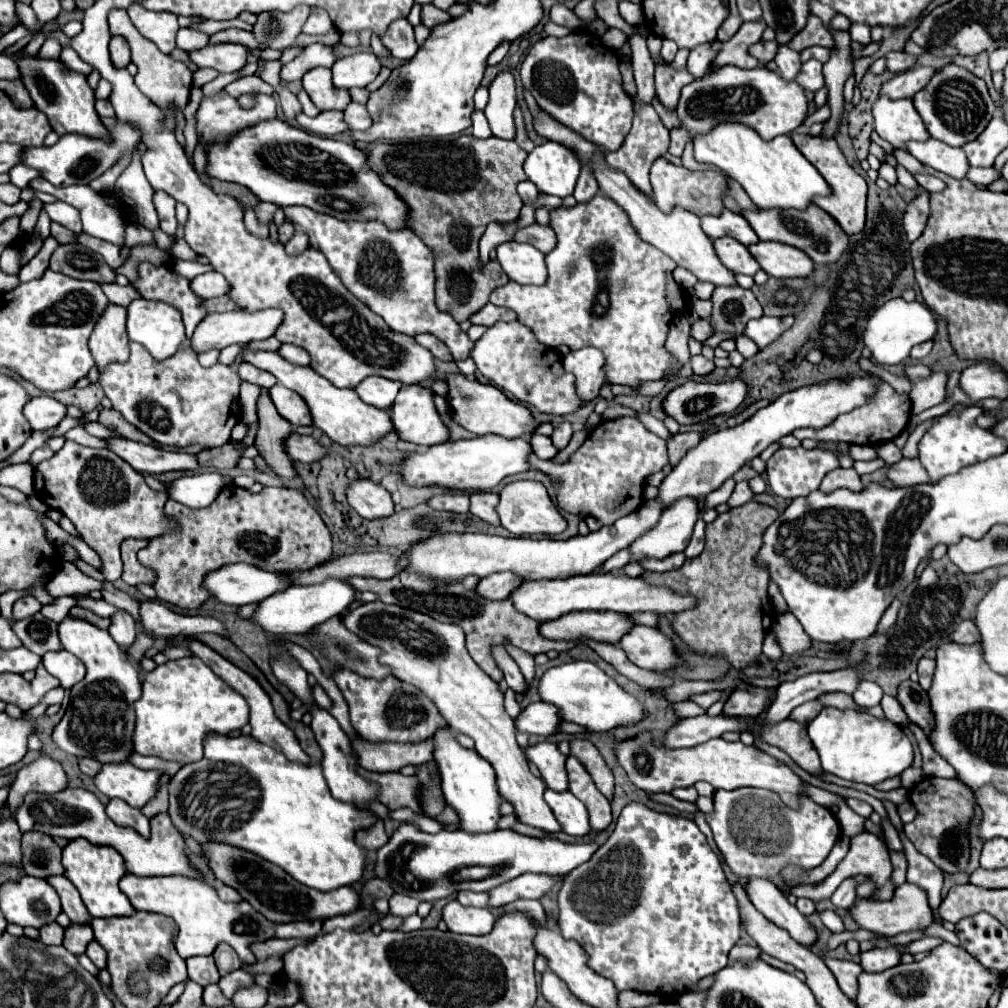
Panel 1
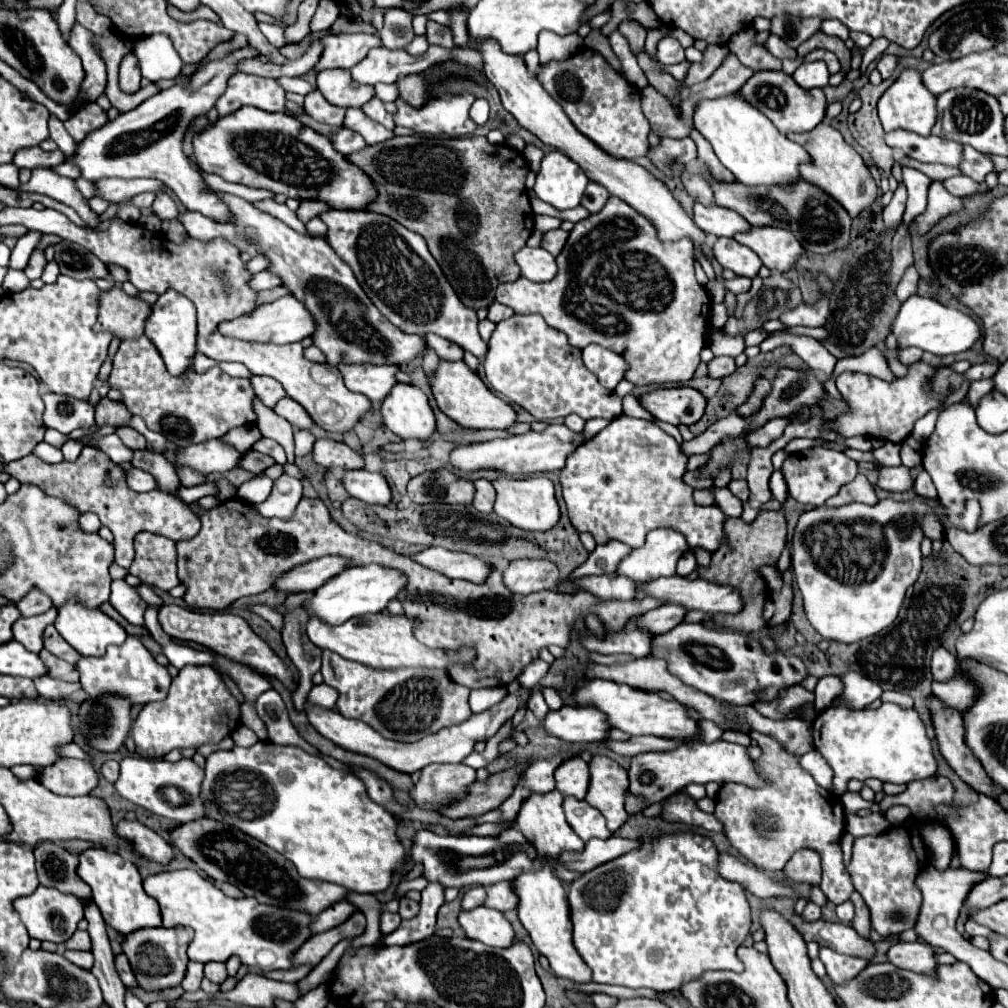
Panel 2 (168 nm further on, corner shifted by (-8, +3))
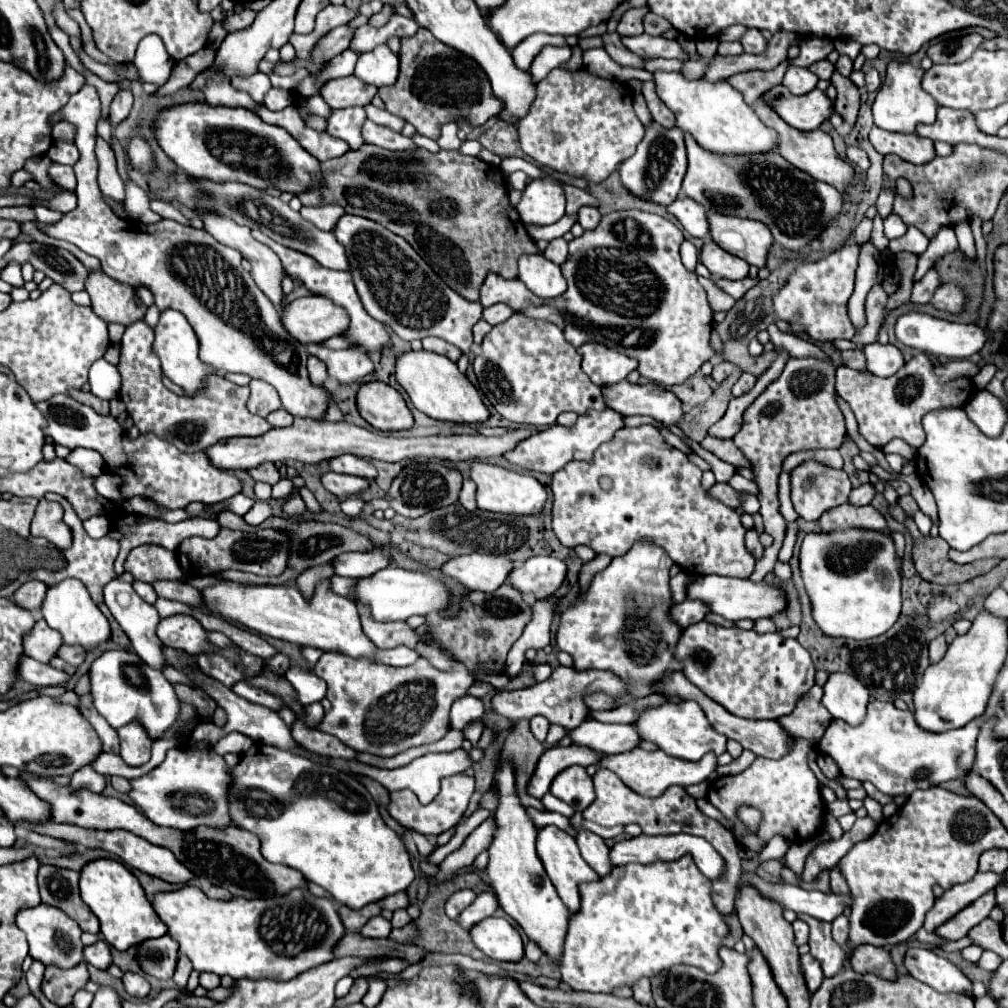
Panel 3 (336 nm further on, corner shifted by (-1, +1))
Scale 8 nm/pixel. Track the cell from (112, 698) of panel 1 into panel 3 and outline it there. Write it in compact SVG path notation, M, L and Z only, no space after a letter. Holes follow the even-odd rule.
M66 579L58 583L56 587L50 587L42 605L42 615L50 629L58 631L62 635L62 641L66 645L80 645L86 651L92 651L104 643L110 641L110 623L102 615L102 611L96 607L96 603L90 599L88 589L78 579Z

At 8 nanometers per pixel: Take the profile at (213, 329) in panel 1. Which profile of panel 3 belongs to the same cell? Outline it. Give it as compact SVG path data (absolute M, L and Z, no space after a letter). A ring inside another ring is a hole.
M308 295L286 303L280 309L284 329L300 343L320 343L340 335L348 327L348 315L338 305L318 295Z

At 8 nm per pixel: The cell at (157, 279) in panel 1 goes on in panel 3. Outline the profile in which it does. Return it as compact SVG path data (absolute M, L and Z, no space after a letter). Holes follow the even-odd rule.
M88 83L82 85L82 89L76 95L72 95L70 101L58 113L54 113L50 117L52 123L58 123L60 119L64 119L64 121L70 121L70 123L76 125L74 145L80 151L80 159L74 165L76 179L78 179L78 207L70 213L64 213L58 223L48 225L48 223L34 221L38 225L38 229L44 231L46 235L54 237L54 239L74 243L84 253L98 257L100 263L102 263L102 271L108 277L116 279L118 283L132 285L132 287L148 287L152 291L154 301L156 301L160 311L164 311L166 307L174 307L174 309L182 311L184 317L188 319L188 323L192 325L192 329L196 331L196 337L200 341L200 359L206 365L214 367L216 371L244 373L252 379L266 381L278 391L280 401L284 403L284 409L288 413L292 413L294 417L302 417L302 419L322 421L326 411L328 411L328 405L332 403L332 395L324 385L314 385L310 381L308 371L306 371L306 359L308 359L306 345L300 345L294 337L286 335L286 331L280 323L278 309L272 305L272 301L266 295L262 295L262 289L258 289L252 275L242 267L242 255L236 249L218 243L204 229L194 229L194 227L180 225L180 223L168 221L168 219L162 219L154 225L144 225L144 223L138 223L138 221L132 221L132 219L120 219L102 201L98 181L96 181L98 161L96 161L96 155L94 155L98 117L100 117L98 91L96 91L96 87L92 87ZM174 255L190 255L190 283L182 275L182 271L176 271Z

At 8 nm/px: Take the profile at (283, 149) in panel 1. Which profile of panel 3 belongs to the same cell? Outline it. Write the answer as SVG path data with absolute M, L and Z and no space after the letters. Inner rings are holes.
M188 103L180 107L172 107L160 113L156 123L156 137L166 155L190 177L196 179L212 179L214 183L246 183L256 189L280 189L292 195L300 195L308 191L308 177L312 179L312 187L322 187L322 169L320 161L308 153L286 129L278 125L264 123L254 111L244 107L210 107L206 103Z

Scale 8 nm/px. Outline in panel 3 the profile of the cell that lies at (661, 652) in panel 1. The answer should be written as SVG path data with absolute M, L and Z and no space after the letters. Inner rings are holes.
M706 621L682 631L674 647L674 659L684 665L686 679L698 685L702 693L746 719L778 719L788 715L796 699L814 685L816 675L810 653L796 639L784 639L780 633L758 635L738 627L726 629Z

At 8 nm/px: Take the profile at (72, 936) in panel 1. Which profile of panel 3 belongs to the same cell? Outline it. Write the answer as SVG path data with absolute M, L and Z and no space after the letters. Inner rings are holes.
M84 961L70 969L48 965L42 981L42 991L52 1003L56 1003L58 1007L66 1007L68 1003L72 1003L74 993L82 989L88 981L90 973Z

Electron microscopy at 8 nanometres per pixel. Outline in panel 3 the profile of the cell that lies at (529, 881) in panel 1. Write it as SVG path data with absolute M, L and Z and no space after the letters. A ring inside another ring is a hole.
M482 891L482 893L474 899L474 903L472 903L470 907L466 907L466 911L462 911L462 915L458 917L458 921L460 921L460 925L462 925L464 929L470 929L474 923L482 921L484 917L494 915L494 911L496 911L498 907L500 907L500 905L498 905L496 895L494 895L492 891Z

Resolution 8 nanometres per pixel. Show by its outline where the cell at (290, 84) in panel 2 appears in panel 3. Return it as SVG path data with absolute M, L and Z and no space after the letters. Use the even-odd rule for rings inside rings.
M296 95L294 101L296 101L296 103L302 103L302 105L308 109L308 113L320 115L320 117L324 117L324 119L326 119L326 115L330 115L330 111L332 111L332 109L324 103L324 99L322 99L320 95L310 95L310 97L300 97L300 95Z

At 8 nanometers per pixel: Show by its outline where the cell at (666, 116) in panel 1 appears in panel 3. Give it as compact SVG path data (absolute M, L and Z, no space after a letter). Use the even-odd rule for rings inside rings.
M612 33L612 35L602 35L604 39L604 49L608 51L608 55L622 67L634 67L634 69L644 69L644 59L632 51L628 51L624 45L622 45L622 37L618 33Z

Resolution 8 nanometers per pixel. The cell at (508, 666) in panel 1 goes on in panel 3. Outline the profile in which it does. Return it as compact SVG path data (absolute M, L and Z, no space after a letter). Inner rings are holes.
M536 715L536 717L532 717L530 719L530 729L532 729L532 733L534 733L534 737L538 739L538 741L542 741L544 743L544 739L546 739L546 733L548 733L548 719L546 717L542 717L542 715Z

